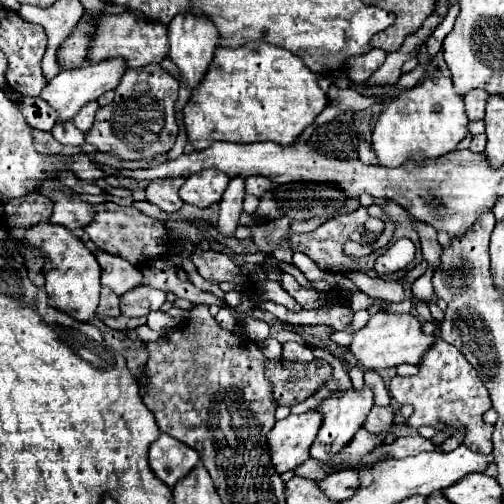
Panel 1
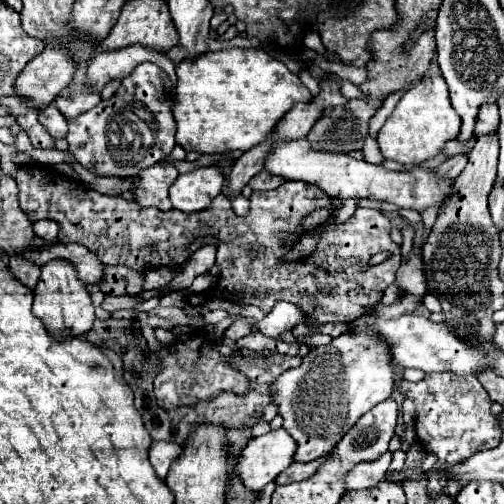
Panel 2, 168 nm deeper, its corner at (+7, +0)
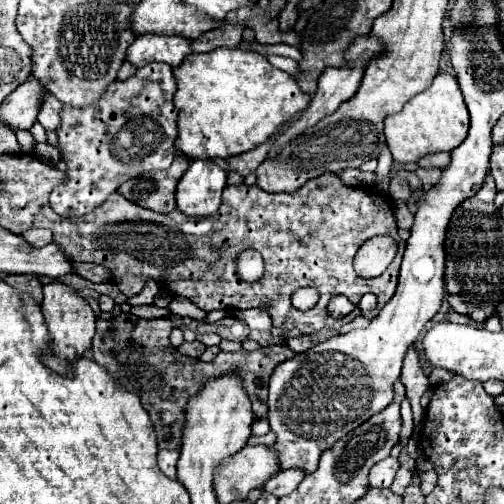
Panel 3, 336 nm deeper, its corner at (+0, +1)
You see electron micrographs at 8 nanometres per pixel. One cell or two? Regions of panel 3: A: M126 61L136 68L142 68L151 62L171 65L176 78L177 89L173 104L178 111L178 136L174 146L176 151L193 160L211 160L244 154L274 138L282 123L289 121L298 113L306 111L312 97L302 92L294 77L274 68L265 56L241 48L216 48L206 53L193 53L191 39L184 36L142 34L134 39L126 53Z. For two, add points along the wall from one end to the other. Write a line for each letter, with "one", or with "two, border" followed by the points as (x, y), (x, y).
A: two, border (192, 53), (190, 52), (178, 65), (172, 68)

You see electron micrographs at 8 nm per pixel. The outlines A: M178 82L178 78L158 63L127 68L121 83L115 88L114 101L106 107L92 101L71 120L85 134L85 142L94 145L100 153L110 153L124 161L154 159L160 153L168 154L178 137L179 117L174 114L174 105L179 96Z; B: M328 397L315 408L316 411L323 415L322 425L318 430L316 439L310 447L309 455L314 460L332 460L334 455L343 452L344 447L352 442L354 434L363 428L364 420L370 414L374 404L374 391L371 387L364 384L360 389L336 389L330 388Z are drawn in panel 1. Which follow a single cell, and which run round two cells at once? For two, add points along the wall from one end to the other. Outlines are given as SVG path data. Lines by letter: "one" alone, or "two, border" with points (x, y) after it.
A: two, border (99, 106), (94, 113), (91, 126), (85, 134)
B: one

